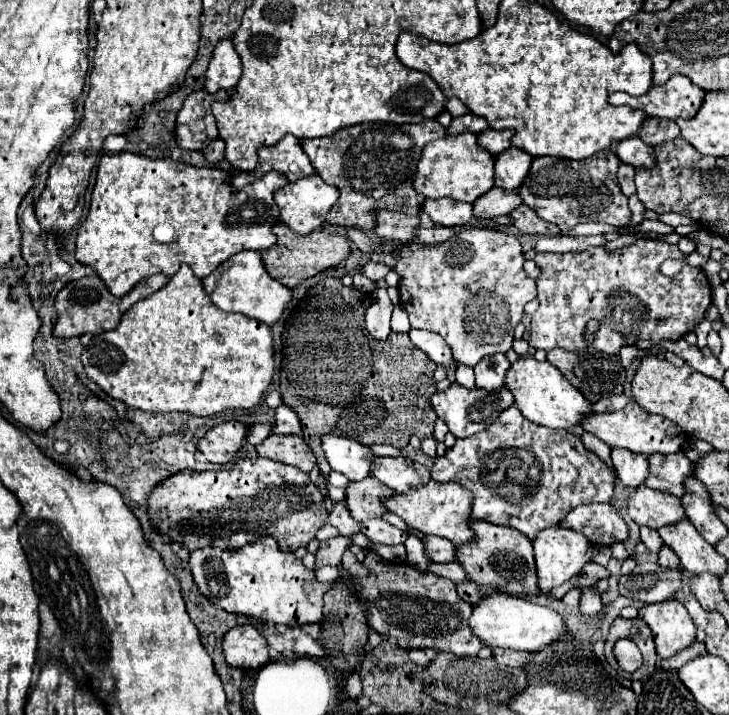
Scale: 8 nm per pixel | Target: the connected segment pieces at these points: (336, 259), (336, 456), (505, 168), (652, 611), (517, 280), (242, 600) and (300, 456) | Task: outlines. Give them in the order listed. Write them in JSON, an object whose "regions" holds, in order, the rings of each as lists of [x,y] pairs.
{"regions":[[[[277,221],[273,225],[273,233],[277,237],[277,243],[273,247],[261,251],[261,255],[263,255],[261,259],[263,259],[263,265],[265,265],[267,273],[273,279],[277,279],[279,283],[283,283],[285,287],[299,285],[303,279],[313,277],[315,273],[321,273],[321,271],[345,261],[347,255],[351,253],[347,237],[337,235],[337,233],[329,233],[325,229],[313,231],[309,235],[297,235],[289,227],[285,227],[285,223]]],[[[323,435],[323,451],[333,471],[345,475],[349,481],[369,477],[369,465],[375,459],[369,447],[339,435]]],[[[509,147],[495,155],[495,187],[515,191],[525,175],[529,173],[529,163],[533,157],[517,147]]],[[[665,599],[661,603],[645,605],[639,609],[655,639],[655,649],[661,659],[675,655],[695,641],[695,623],[691,621],[685,605],[679,599]]],[[[375,211],[375,237],[381,243],[397,243],[393,253],[399,257],[393,271],[399,275],[399,297],[403,309],[407,309],[411,327],[427,329],[439,333],[453,351],[453,359],[459,365],[475,367],[485,355],[507,353],[513,343],[513,329],[521,321],[523,307],[527,301],[537,297],[535,281],[523,271],[523,249],[517,237],[507,235],[497,229],[477,229],[461,227],[455,237],[447,239],[437,247],[425,249],[425,245],[415,243],[419,229],[419,217],[409,217],[405,213]]],[[[261,537],[241,549],[203,547],[189,553],[189,569],[201,595],[223,611],[287,627],[319,623],[323,593],[331,587],[317,581],[315,571],[307,569],[293,553],[281,551],[273,537]]],[[[271,433],[261,445],[255,447],[259,457],[281,461],[309,473],[315,465],[315,455],[301,435],[275,435]]]]}

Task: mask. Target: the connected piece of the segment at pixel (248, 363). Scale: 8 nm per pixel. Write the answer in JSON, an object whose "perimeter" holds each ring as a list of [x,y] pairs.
{"perimeter":[[[181,265],[165,287],[125,311],[115,329],[93,337],[91,343],[83,347],[81,363],[87,377],[95,381],[109,397],[119,399],[133,409],[147,413],[181,411],[197,417],[215,415],[223,409],[257,407],[259,401],[263,401],[275,373],[271,329],[247,315],[217,309],[209,295],[205,295],[201,279],[193,277],[189,265]]]}

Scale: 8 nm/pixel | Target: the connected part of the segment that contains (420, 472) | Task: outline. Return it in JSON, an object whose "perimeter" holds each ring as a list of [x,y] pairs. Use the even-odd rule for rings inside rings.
{"perimeter":[[[377,457],[373,461],[371,477],[379,479],[393,491],[407,491],[409,487],[421,487],[431,479],[431,473],[421,463],[407,463],[403,457]]]}

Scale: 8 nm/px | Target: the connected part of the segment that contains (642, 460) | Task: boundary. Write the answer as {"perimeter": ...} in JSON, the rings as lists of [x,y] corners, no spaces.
{"perimeter":[[[613,447],[611,449],[611,461],[613,461],[615,475],[627,487],[643,485],[645,477],[649,475],[649,463],[647,463],[645,455],[637,455],[633,451],[625,451],[625,449]]]}

